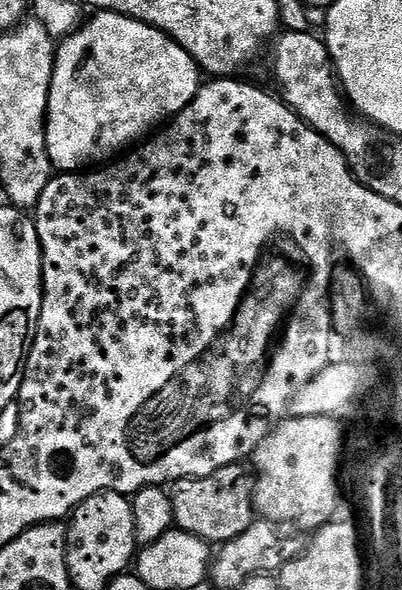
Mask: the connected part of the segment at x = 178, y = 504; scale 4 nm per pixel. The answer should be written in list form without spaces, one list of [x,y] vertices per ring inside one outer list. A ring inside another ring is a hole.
[[[243,463],[231,464],[202,478],[175,481],[170,488],[175,527],[208,541],[212,546],[230,542],[245,532],[254,519],[252,494],[256,490],[256,482],[253,473],[244,467]]]

